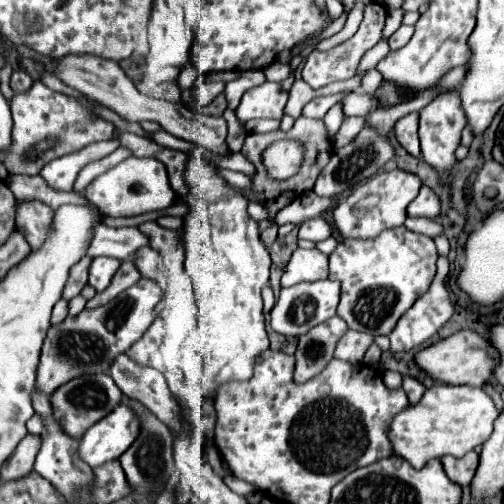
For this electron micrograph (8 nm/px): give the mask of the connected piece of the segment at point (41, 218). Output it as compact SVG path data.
M18 202L18 216L16 216L16 230L26 238L32 250L40 250L48 238L52 228L54 212L46 204L20 204Z

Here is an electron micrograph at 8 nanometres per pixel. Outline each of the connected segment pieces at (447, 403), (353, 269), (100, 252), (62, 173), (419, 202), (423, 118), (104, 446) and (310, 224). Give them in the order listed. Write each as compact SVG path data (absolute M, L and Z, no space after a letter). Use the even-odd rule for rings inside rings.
M434 384L424 392L418 404L410 404L392 418L388 424L388 438L394 454L420 470L434 458L442 458L446 454L460 458L478 444L484 444L492 434L496 418L498 410L482 388Z
M404 226L384 230L372 240L342 240L330 254L330 278L342 282L338 314L350 330L388 336L402 314L428 292L436 276L436 244Z
M96 222L92 228L92 240L86 248L86 256L88 258L110 256L126 260L146 244L148 238L138 228L108 228L102 222Z
M114 136L112 140L108 142L94 142L94 144L88 144L86 148L78 150L78 152L72 152L72 154L66 154L58 160L52 160L48 162L40 176L44 176L44 180L48 180L48 184L52 184L52 188L62 188L66 192L72 190L72 184L78 176L78 172L90 164L90 162L96 162L104 156L108 156L110 152L114 152L118 148L118 138Z
M422 184L420 194L408 204L408 216L410 218L438 218L440 216L440 196L426 184Z
M446 90L446 92L438 94L428 106L424 106L420 110L422 158L438 170L442 180L446 180L446 176L450 174L450 170L456 162L454 150L460 146L460 134L462 134L464 126L466 126L466 118L464 118L464 112L460 108L460 94L456 90Z
M118 406L82 434L78 456L90 468L98 468L126 452L128 444L132 444L132 438L136 438L132 412L128 412L124 406Z
M322 216L312 218L312 220L304 220L298 230L298 238L312 240L312 242L326 240L326 238L330 238L330 234L332 234L332 226Z

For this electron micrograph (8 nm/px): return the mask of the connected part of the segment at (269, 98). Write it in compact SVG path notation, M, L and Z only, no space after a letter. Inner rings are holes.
M294 76L284 82L264 82L248 90L234 112L238 122L246 124L252 118L282 118L284 114L282 110L288 100L292 82L294 82Z

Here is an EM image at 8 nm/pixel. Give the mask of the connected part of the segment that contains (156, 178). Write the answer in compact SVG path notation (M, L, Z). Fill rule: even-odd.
M126 158L96 180L82 192L102 216L138 216L154 210L168 208L176 202L176 192L170 188L166 166L156 158Z

